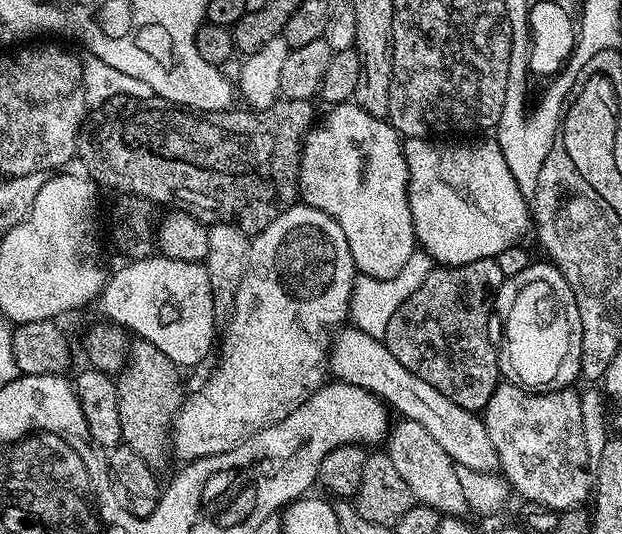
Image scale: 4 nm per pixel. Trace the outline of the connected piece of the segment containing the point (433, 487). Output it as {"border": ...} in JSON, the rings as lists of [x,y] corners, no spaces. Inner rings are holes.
{"border":[[[406,419],[396,422],[396,425],[394,422],[390,426],[389,436],[385,441],[385,452],[393,459],[393,467],[397,467],[401,479],[409,483],[416,502],[435,508],[441,515],[464,516],[469,506],[455,462],[449,455],[445,455],[445,450],[433,440],[429,431],[425,431],[425,427],[421,427],[421,423],[413,423]]]}

